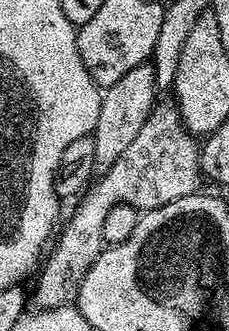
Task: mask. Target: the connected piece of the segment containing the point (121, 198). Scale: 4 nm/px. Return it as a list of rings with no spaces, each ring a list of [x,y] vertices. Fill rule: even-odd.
[[[157,104],[151,115],[142,123],[142,131],[130,142],[130,147],[118,155],[109,169],[103,170],[89,184],[86,192],[75,202],[72,218],[59,230],[60,239],[56,247],[47,254],[39,266],[40,282],[36,285],[34,305],[37,310],[55,310],[69,299],[75,298],[86,271],[106,248],[102,239],[102,227],[114,207],[129,205],[141,211],[157,209],[174,199],[197,192],[201,188],[200,145],[197,138],[184,128],[180,111],[175,104]]]

